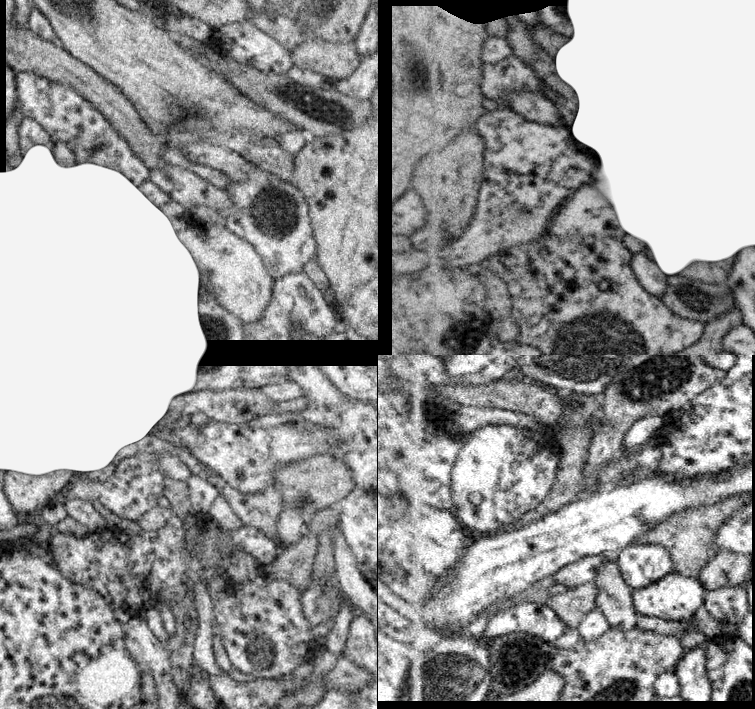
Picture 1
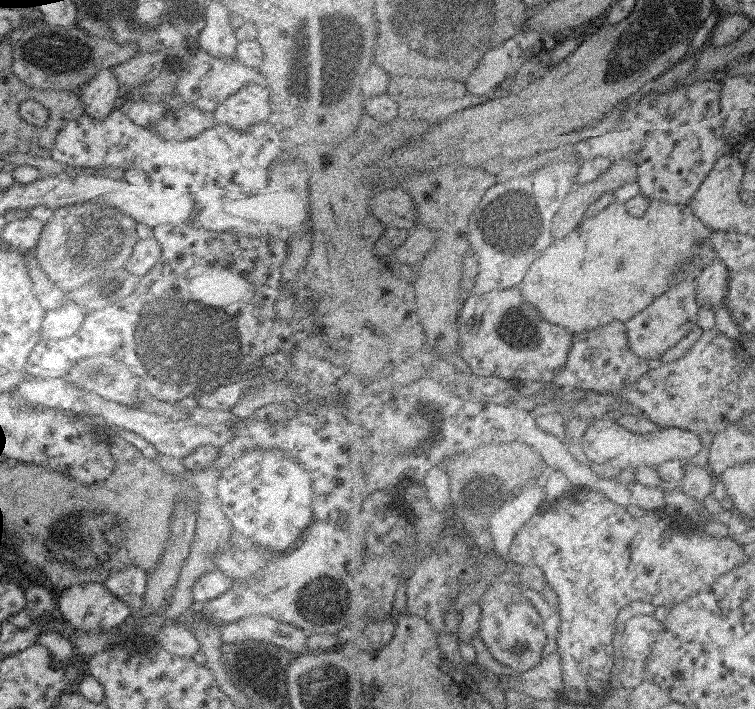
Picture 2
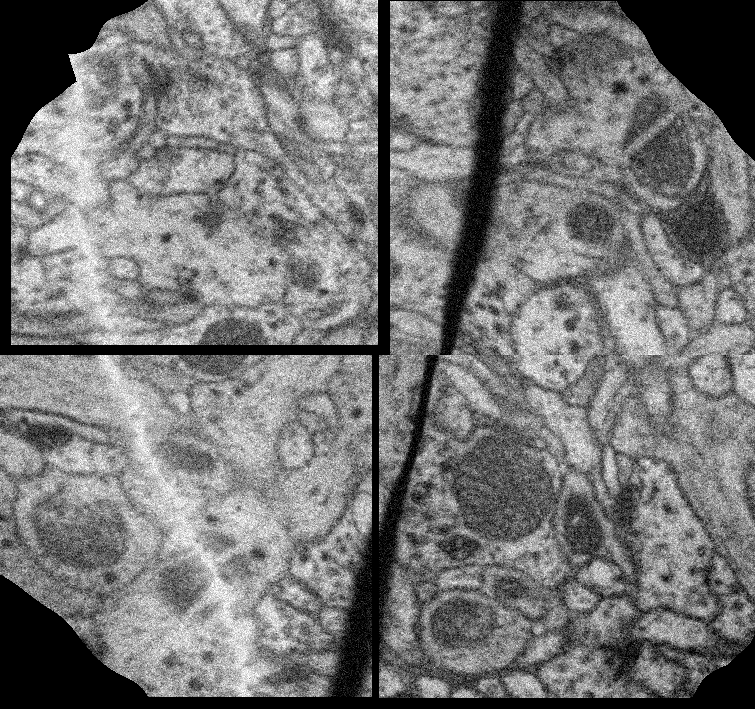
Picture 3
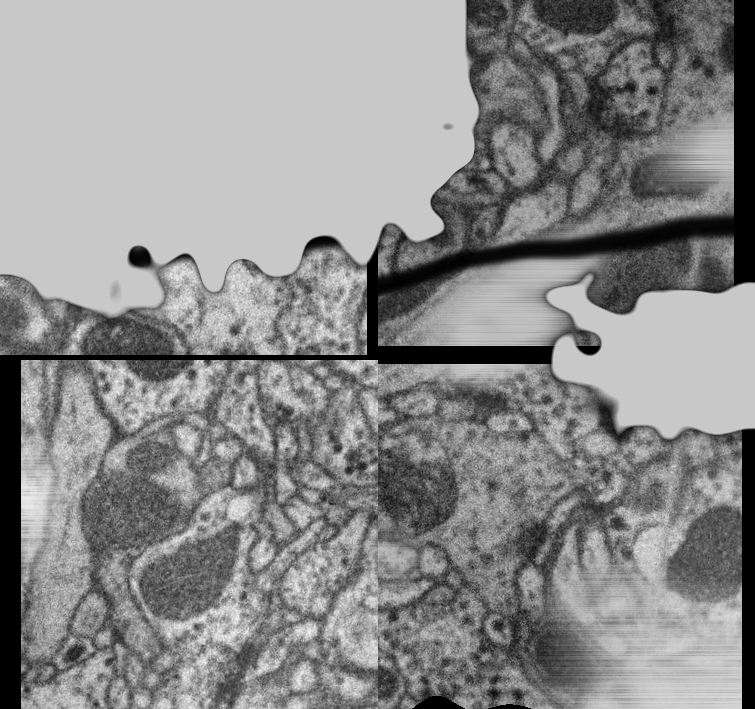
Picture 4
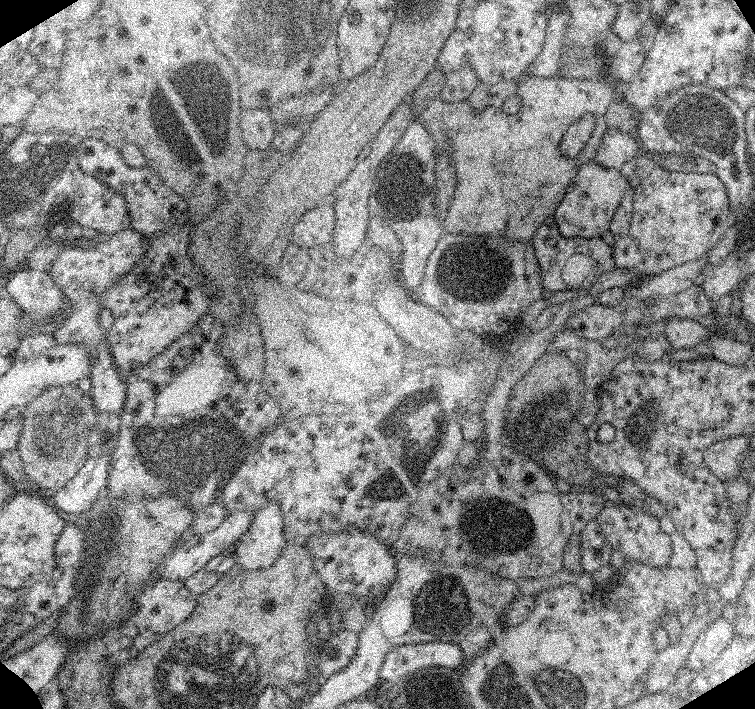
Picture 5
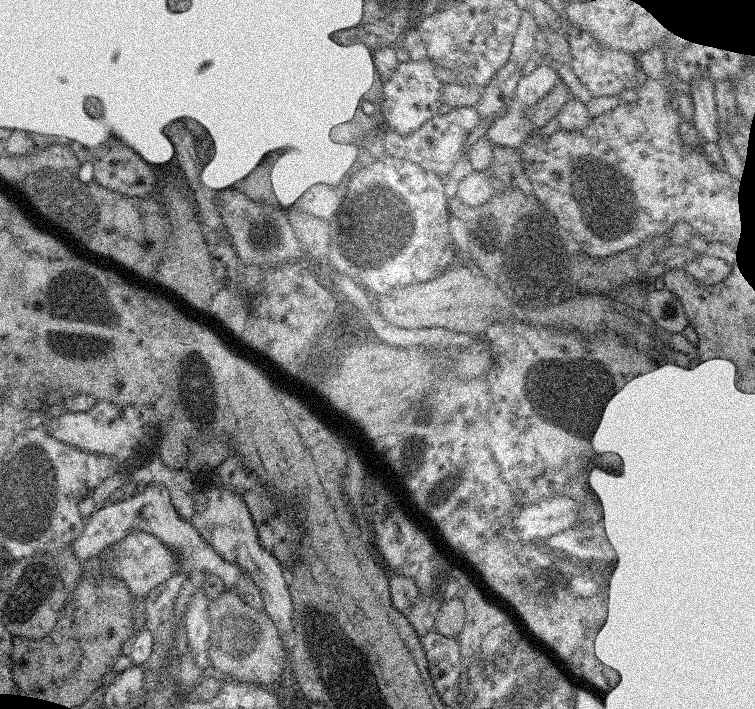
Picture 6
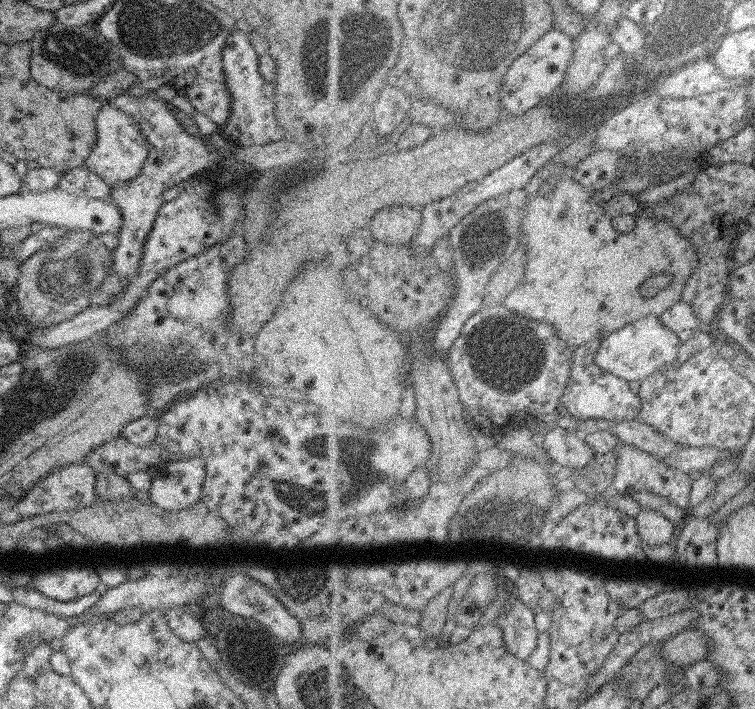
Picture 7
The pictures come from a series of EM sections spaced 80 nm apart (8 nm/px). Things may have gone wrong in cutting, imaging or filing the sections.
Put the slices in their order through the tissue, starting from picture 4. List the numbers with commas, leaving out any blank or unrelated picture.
4, 6, 7, 5, 2, 3, 1

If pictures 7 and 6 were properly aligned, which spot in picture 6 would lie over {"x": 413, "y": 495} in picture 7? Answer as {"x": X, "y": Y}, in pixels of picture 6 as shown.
{"x": 486, "y": 347}

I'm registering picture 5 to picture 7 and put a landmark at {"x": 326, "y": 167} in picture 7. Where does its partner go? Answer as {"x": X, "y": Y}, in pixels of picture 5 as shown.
{"x": 232, "y": 213}

